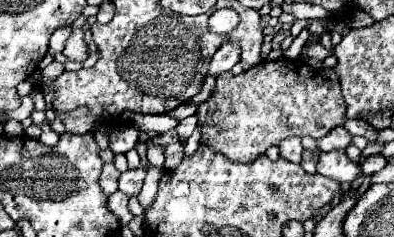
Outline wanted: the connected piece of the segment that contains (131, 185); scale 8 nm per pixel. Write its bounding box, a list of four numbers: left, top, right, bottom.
[119,167,145,195]

